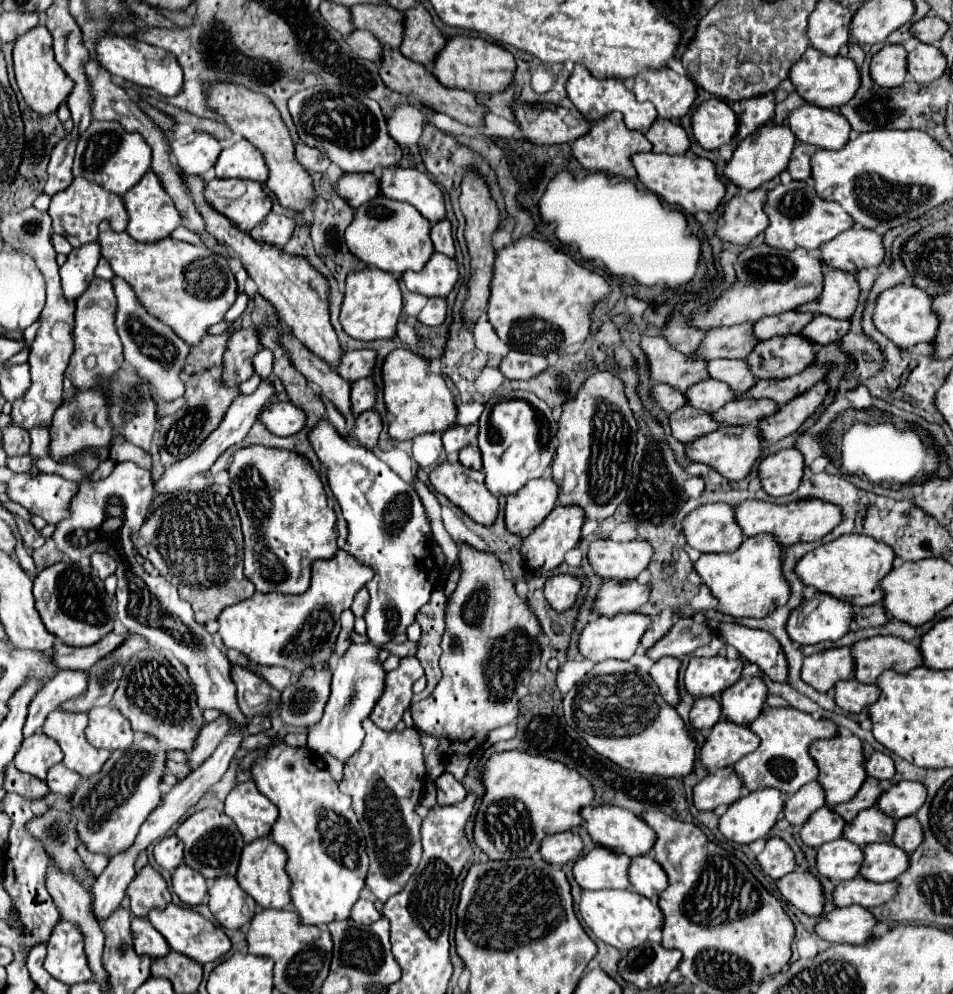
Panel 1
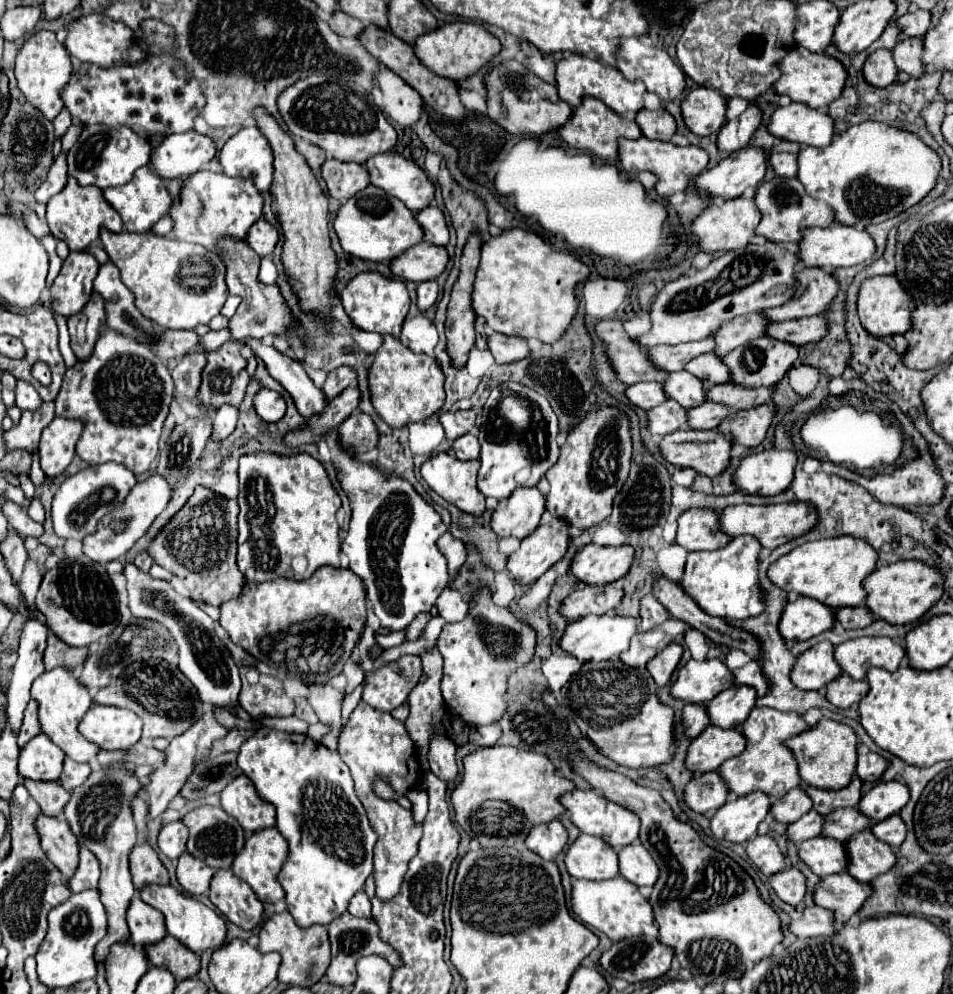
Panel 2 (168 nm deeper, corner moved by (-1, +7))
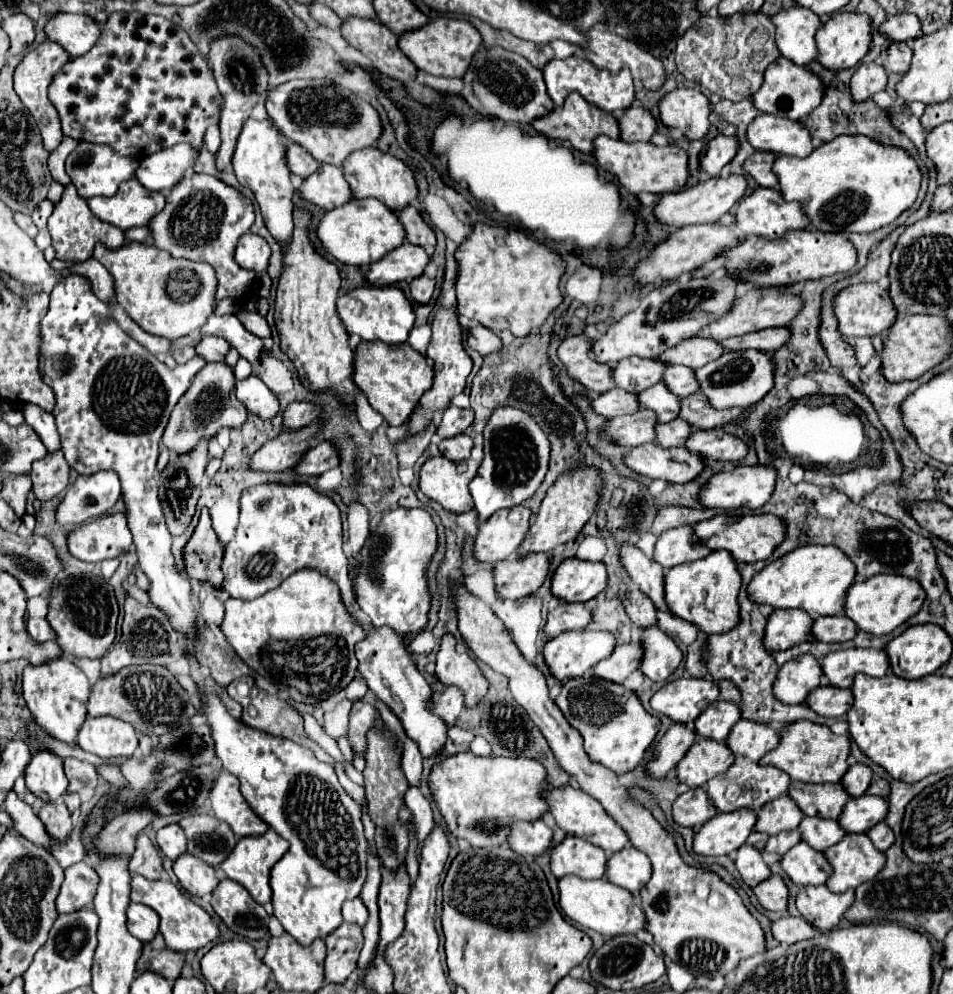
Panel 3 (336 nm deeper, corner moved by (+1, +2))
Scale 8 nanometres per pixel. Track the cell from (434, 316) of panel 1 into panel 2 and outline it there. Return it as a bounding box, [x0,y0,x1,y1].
[418,281,438,311]

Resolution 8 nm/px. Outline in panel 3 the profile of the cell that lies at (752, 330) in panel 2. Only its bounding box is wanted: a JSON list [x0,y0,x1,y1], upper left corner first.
[658,338,724,368]

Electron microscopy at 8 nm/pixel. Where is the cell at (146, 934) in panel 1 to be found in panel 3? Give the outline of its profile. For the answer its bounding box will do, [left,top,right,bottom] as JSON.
[128,902,158,942]

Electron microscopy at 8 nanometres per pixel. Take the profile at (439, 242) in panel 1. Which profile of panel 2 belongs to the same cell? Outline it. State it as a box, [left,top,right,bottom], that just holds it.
[416,205,448,247]

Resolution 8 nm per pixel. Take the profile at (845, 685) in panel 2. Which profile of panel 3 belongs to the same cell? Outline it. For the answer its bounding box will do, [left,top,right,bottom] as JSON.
[806,686,852,716]

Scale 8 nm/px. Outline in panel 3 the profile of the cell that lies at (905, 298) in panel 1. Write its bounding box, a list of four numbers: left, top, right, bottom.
[834,282,898,338]

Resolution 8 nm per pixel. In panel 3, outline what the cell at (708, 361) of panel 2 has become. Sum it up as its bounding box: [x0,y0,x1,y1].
[664,366,700,398]

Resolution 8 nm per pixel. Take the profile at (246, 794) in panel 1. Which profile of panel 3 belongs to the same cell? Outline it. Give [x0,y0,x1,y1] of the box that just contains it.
[210,772,268,838]

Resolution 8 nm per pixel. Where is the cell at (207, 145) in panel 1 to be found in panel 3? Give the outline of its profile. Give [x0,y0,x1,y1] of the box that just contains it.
[136,144,196,192]

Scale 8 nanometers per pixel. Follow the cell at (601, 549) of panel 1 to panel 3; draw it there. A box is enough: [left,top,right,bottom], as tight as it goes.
[552,558,606,602]

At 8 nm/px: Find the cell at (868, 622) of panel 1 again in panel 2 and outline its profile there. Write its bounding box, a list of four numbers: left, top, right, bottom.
[836,607,872,629]

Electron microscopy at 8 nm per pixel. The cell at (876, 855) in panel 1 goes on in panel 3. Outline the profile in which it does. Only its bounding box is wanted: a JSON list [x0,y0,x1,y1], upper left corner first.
[824,834,884,892]

